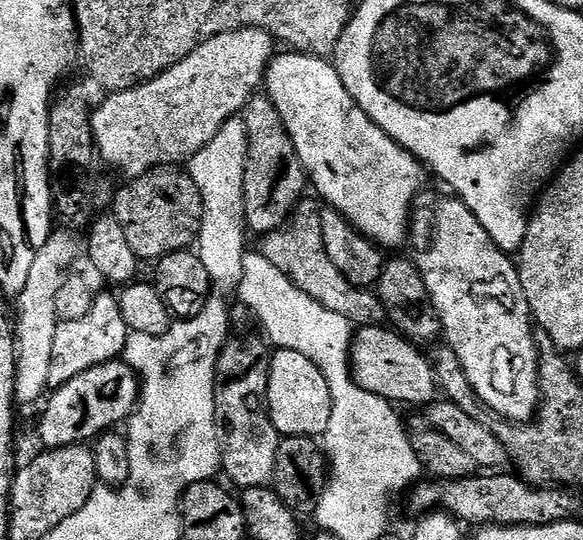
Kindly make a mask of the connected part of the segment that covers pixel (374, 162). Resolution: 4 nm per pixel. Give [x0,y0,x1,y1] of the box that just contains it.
[263,50,427,249]

